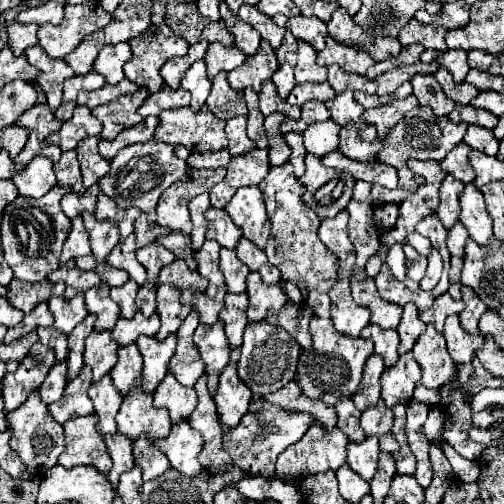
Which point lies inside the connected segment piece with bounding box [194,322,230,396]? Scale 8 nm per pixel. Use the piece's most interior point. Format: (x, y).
(211, 341)

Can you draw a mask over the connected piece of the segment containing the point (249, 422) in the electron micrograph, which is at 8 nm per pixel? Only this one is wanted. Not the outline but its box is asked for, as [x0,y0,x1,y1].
[224,398,312,478]

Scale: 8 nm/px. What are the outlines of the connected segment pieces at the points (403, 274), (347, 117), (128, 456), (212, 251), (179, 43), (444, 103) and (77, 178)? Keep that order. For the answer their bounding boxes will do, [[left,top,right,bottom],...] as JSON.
[[384,244,419,291],[326,90,364,126],[104,434,134,488],[194,240,224,298],[124,24,188,94],[412,74,454,116],[54,150,84,194]]

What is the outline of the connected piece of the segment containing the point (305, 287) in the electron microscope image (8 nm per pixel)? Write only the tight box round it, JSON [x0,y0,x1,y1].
[258,162,336,318]

